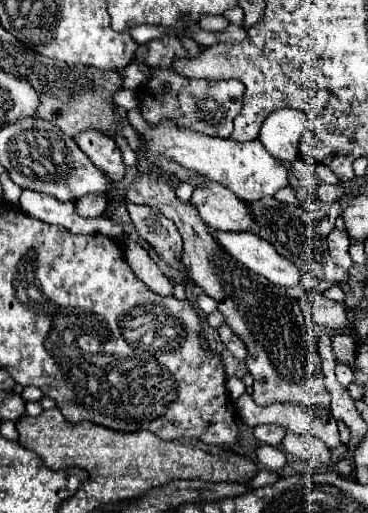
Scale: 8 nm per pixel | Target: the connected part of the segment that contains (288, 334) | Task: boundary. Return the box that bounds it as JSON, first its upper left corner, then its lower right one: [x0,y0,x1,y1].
[125,174,329,410]

